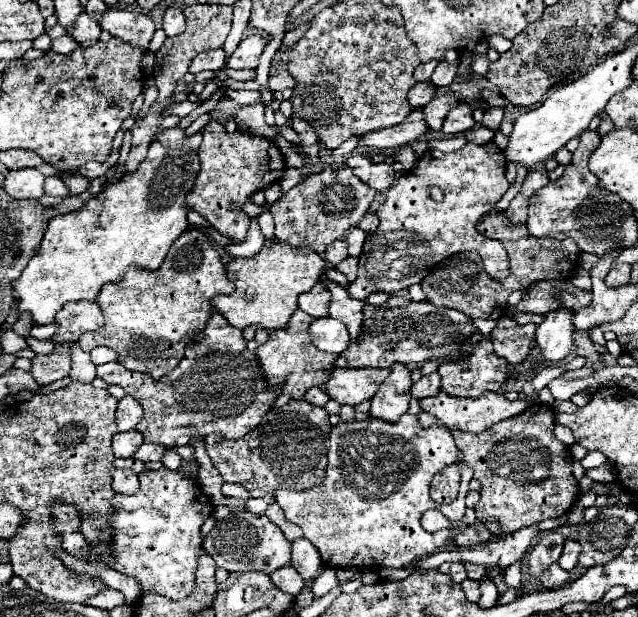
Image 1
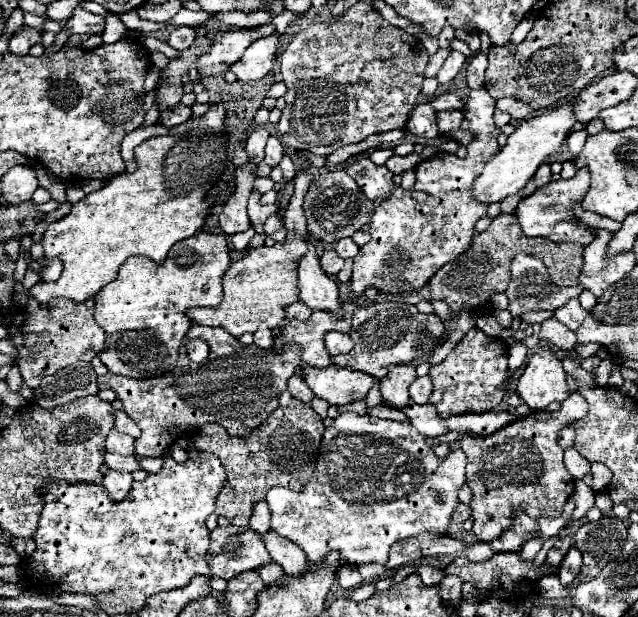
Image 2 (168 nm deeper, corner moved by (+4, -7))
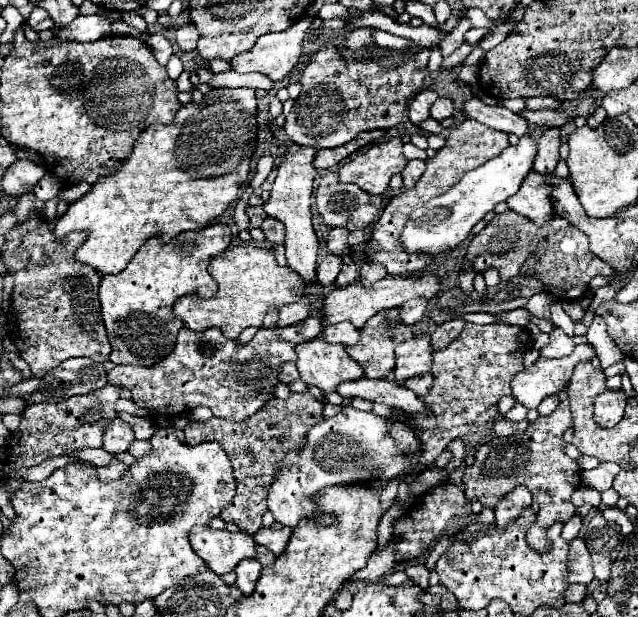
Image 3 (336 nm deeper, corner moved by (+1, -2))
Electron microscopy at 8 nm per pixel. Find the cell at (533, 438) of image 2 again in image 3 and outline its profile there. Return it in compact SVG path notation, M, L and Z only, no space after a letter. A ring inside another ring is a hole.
M564 399L550 415L538 415L538 419L530 423L524 435L498 437L490 443L476 447L474 463L464 469L462 477L466 499L478 499L482 505L488 507L496 507L498 499L502 499L502 495L506 495L506 491L512 491L516 485L526 485L540 501L536 521L528 530L526 540L532 549L540 553L550 547L546 529L552 527L556 521L568 521L576 513L570 495L580 487L580 467L564 453L562 433L568 427L572 427L572 413L568 401Z

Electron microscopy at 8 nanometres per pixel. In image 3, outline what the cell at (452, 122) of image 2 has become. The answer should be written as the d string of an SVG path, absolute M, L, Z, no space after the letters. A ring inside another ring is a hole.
M436 99L436 103L430 107L430 117L434 117L436 121L452 117L452 113L454 113L452 99Z

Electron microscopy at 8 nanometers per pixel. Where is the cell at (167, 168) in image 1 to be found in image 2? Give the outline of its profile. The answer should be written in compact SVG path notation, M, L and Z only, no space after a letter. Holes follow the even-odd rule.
M213 106L205 116L189 118L187 124L171 128L167 136L157 136L141 142L135 148L137 170L133 174L109 180L101 190L91 192L81 202L73 204L71 212L65 218L49 224L41 240L45 248L45 258L59 258L63 262L63 272L57 282L37 282L29 290L29 296L35 298L41 308L49 308L51 298L63 296L73 302L85 302L93 298L105 284L113 282L119 266L131 256L147 256L155 264L163 264L171 246L179 240L193 236L211 212L209 206L213 206L213 202L205 200L205 192L207 188L211 188L211 184L215 184L215 180L219 180L223 172L227 172L223 118L223 106Z

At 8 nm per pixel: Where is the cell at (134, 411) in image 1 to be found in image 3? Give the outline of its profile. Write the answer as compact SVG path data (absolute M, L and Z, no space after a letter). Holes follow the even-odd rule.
M118 413L118 417L126 423L130 423L130 427L136 433L136 439L150 439L156 431L156 423L152 419L140 419L140 417L134 417L128 413Z

